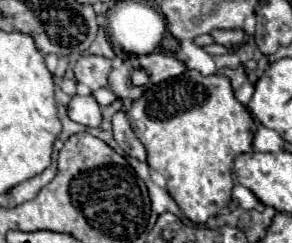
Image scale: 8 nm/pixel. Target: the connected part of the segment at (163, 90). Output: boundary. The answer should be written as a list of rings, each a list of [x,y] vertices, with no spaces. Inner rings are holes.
[[[190,69],[182,75],[162,81],[148,89],[138,101],[134,101],[132,109],[128,111],[132,121],[132,129],[136,137],[142,141],[148,153],[150,169],[162,173],[166,177],[166,189],[178,203],[180,211],[198,225],[204,225],[208,217],[216,217],[220,209],[224,209],[232,199],[232,163],[240,153],[252,151],[252,139],[256,135],[256,121],[240,105],[234,97],[230,79],[224,75],[200,75],[198,71]]]

